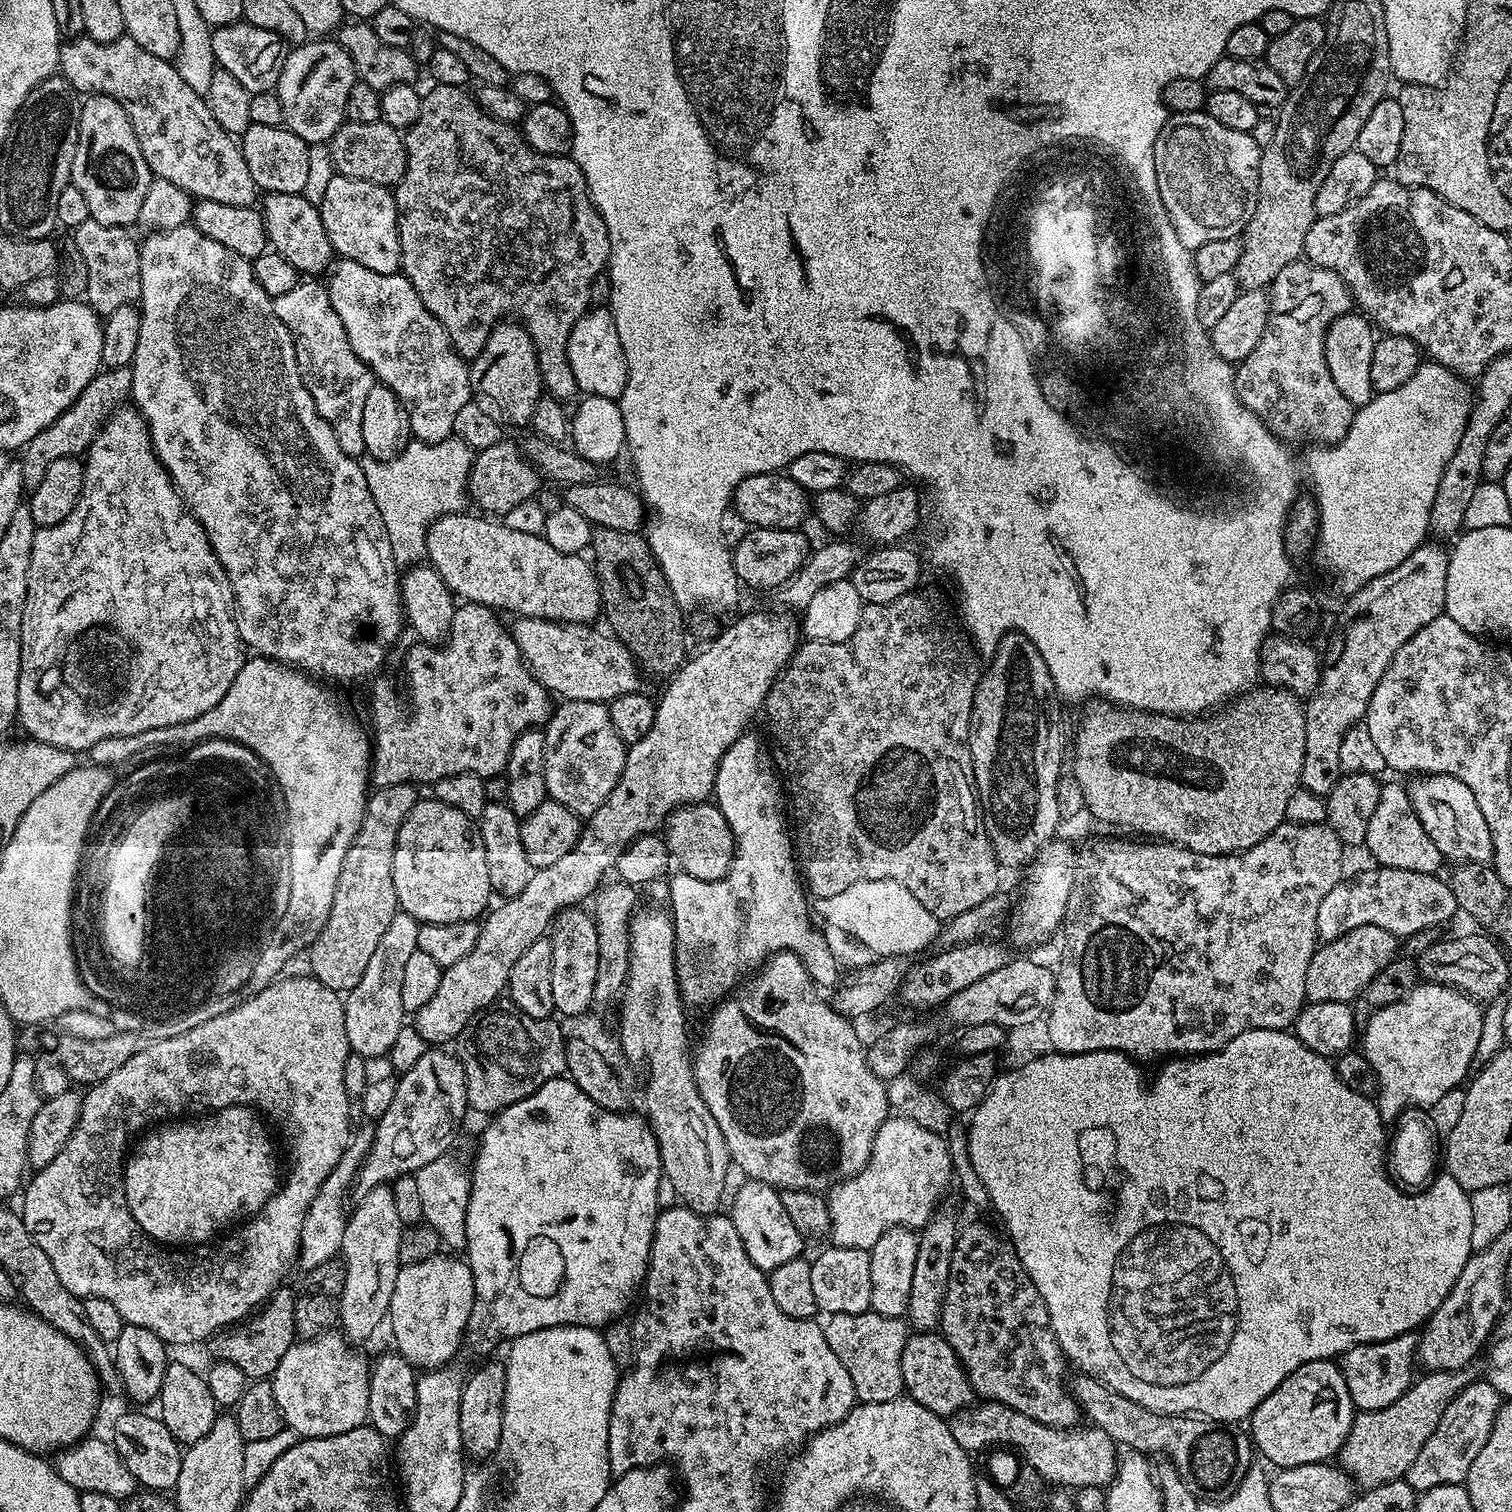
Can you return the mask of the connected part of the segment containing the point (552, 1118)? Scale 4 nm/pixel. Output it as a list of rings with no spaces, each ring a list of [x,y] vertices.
[[[561,1078],[558,1080],[551,1080],[542,1085],[538,1090],[534,1090],[534,1094],[530,1094],[526,1098],[522,1098],[522,1102],[514,1102],[510,1107],[502,1109],[502,1111],[495,1113],[491,1117],[492,1120],[484,1128],[484,1133],[480,1136],[480,1145],[476,1148],[476,1161],[472,1164],[472,1172],[470,1168],[470,1191],[468,1193],[468,1209],[466,1210],[466,1242],[464,1248],[466,1255],[466,1263],[468,1269],[472,1272],[474,1278],[474,1306],[470,1310],[470,1318],[468,1319],[467,1330],[464,1332],[463,1347],[468,1348],[468,1352],[472,1356],[484,1356],[480,1358],[491,1357],[492,1351],[496,1348],[496,1343],[499,1340],[503,1342],[514,1342],[522,1334],[534,1334],[534,1330],[546,1330],[554,1326],[562,1326],[563,1324],[573,1324],[574,1326],[586,1326],[587,1328],[603,1329],[605,1326],[619,1321],[620,1316],[628,1308],[628,1303],[632,1299],[637,1299],[638,1293],[641,1291],[644,1275],[648,1272],[648,1259],[650,1258],[650,1250],[652,1249],[652,1239],[654,1238],[654,1230],[656,1229],[656,1218],[660,1203],[658,1202],[658,1182],[662,1175],[660,1167],[660,1147],[656,1141],[656,1136],[652,1132],[652,1125],[643,1115],[631,1116],[631,1111],[611,1112],[608,1109],[603,1109],[594,1102],[593,1098],[588,1098],[586,1094],[578,1088],[573,1080],[569,1078]]]

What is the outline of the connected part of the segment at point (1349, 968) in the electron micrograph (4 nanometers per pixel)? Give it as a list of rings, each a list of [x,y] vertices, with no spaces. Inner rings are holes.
[[[1358,926],[1350,930],[1350,934],[1342,934],[1342,938],[1321,943],[1310,958],[1310,966],[1306,969],[1306,994],[1313,1004],[1318,1002],[1355,1001],[1366,985],[1379,974],[1391,960],[1398,956],[1398,937],[1390,934],[1382,926]]]

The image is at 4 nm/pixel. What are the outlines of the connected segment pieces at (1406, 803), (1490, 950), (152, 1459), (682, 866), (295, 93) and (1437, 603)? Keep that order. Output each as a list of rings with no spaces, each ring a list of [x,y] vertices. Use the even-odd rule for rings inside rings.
[[[1381,783],[1378,807],[1370,822],[1366,826],[1366,838],[1363,847],[1373,856],[1375,863],[1382,868],[1397,868],[1398,870],[1410,870],[1422,874],[1436,874],[1441,870],[1442,857],[1438,846],[1430,842],[1430,834],[1422,830],[1422,822],[1418,822],[1418,814],[1408,797],[1408,789],[1402,783]]]
[[[1487,935],[1452,936],[1433,943],[1422,955],[1415,957],[1416,971],[1421,981],[1457,988],[1477,1002],[1495,1001],[1508,984],[1508,960],[1503,948]]]
[[[124,1412],[116,1420],[112,1428],[110,1442],[118,1450],[122,1462],[126,1462],[126,1470],[134,1474],[137,1485],[141,1489],[153,1493],[164,1494],[166,1490],[175,1489],[178,1474],[182,1467],[182,1445],[166,1430],[159,1415],[148,1412]]]
[[[712,802],[685,804],[667,818],[662,837],[679,871],[703,880],[720,880],[728,872],[736,843],[722,810]]]
[[[309,38],[285,55],[275,86],[282,102],[283,127],[290,129],[309,146],[324,146],[346,122],[350,90],[358,83],[356,67],[342,45],[332,38]]]
[[[1425,542],[1406,558],[1394,570],[1366,582],[1358,591],[1351,593],[1340,612],[1340,629],[1336,636],[1340,639],[1340,649],[1332,660],[1332,665],[1325,667],[1320,674],[1320,681],[1316,691],[1307,697],[1304,717],[1306,718],[1306,758],[1302,758],[1302,774],[1300,783],[1307,791],[1326,798],[1330,790],[1341,778],[1340,763],[1338,758],[1342,751],[1342,738],[1346,738],[1346,730],[1350,726],[1361,723],[1368,715],[1370,698],[1374,694],[1374,686],[1382,682],[1382,674],[1386,674],[1386,666],[1402,650],[1410,638],[1422,626],[1434,622],[1434,618],[1445,615],[1444,603],[1446,602],[1446,570],[1448,569],[1448,552],[1440,549],[1438,545]]]

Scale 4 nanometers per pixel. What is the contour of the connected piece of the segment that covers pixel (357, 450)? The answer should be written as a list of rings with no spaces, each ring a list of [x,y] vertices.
[[[312,278],[301,279],[299,284],[294,286],[294,290],[286,294],[275,297],[272,305],[274,314],[290,330],[292,341],[294,342],[294,354],[298,358],[298,374],[302,374],[302,382],[306,390],[310,390],[310,398],[314,398],[314,406],[326,422],[334,430],[334,436],[338,438],[338,446],[346,450],[346,454],[360,458],[365,455],[364,443],[362,442],[362,409],[366,407],[366,397],[370,395],[370,390],[374,383],[371,370],[354,354],[354,346],[350,346],[350,338],[346,338],[346,326],[342,326],[342,318],[338,318],[338,310],[330,302],[330,294],[323,283]]]

